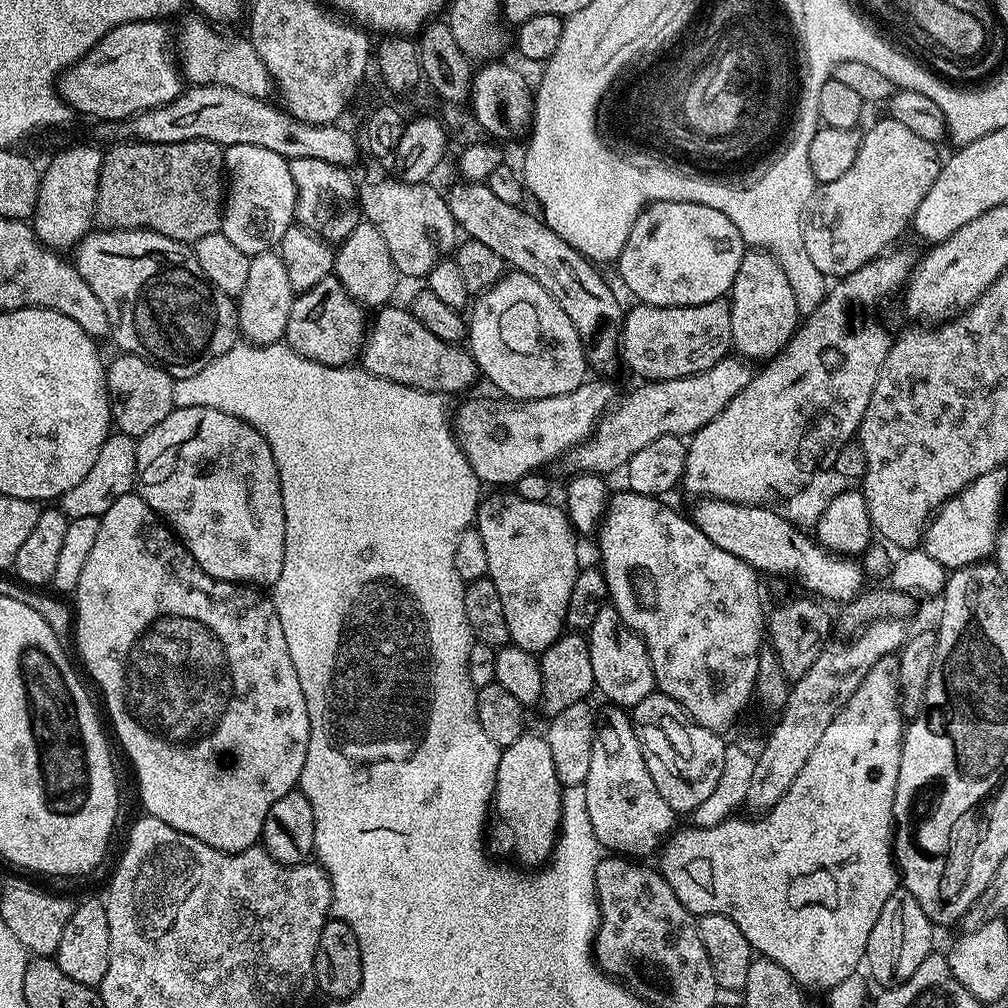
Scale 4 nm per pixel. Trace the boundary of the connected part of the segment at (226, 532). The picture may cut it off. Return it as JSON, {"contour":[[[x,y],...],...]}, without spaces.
{"contour":[[[202,406],[173,407],[171,414],[162,418],[162,422],[158,422],[158,426],[154,426],[154,430],[150,430],[145,436],[136,440],[136,484],[141,498],[163,517],[172,531],[184,541],[186,550],[195,558],[203,572],[210,574],[215,580],[225,580],[231,584],[275,586],[278,582],[278,574],[282,574],[282,558],[286,542],[286,514],[282,510],[282,490],[274,454],[270,450],[266,438],[262,438],[262,434],[258,434],[258,430],[254,430],[254,426],[250,426],[245,420],[239,420],[230,414],[222,414]]]}

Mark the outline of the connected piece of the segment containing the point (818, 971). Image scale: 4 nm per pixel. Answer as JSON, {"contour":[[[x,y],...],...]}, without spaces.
{"contour":[[[895,655],[883,656],[862,678],[858,690],[846,702],[846,706],[826,726],[822,738],[818,741],[817,748],[811,752],[810,759],[806,761],[806,766],[798,770],[798,778],[794,778],[794,786],[782,794],[782,798],[770,811],[763,813],[756,821],[739,820],[733,818],[722,822],[718,826],[709,828],[698,828],[688,826],[685,832],[673,831],[667,837],[666,843],[659,849],[660,866],[658,872],[666,878],[670,890],[690,910],[693,916],[709,916],[710,914],[722,914],[746,934],[746,942],[763,959],[778,962],[782,970],[786,970],[796,979],[796,983],[801,989],[809,990],[813,988],[821,994],[827,993],[838,982],[846,982],[846,978],[857,975],[856,968],[865,963],[864,951],[866,942],[870,942],[870,930],[874,930],[874,922],[878,922],[878,914],[882,914],[882,906],[886,906],[886,898],[894,894],[898,887],[898,869],[894,859],[894,821],[892,818],[892,807],[894,806],[894,790],[898,786],[898,766],[900,765],[900,747],[904,745],[904,730],[906,720],[900,717],[900,689],[898,681],[900,679],[900,666]]]}

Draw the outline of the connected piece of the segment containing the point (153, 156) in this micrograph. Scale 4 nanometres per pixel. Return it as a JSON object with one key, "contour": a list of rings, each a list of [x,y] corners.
{"contour":[[[125,139],[104,152],[98,182],[95,223],[101,229],[144,228],[157,232],[181,244],[191,245],[206,234],[221,231],[221,212],[224,209],[226,175],[224,148],[209,140],[187,140],[159,144],[149,140]]]}

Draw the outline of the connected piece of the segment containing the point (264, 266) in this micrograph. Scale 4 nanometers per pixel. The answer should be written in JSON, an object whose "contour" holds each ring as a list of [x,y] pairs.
{"contour":[[[266,251],[251,257],[250,270],[246,273],[246,286],[238,297],[236,306],[239,335],[249,344],[281,343],[293,299],[290,277],[286,275],[286,266],[282,266],[279,251]]]}

